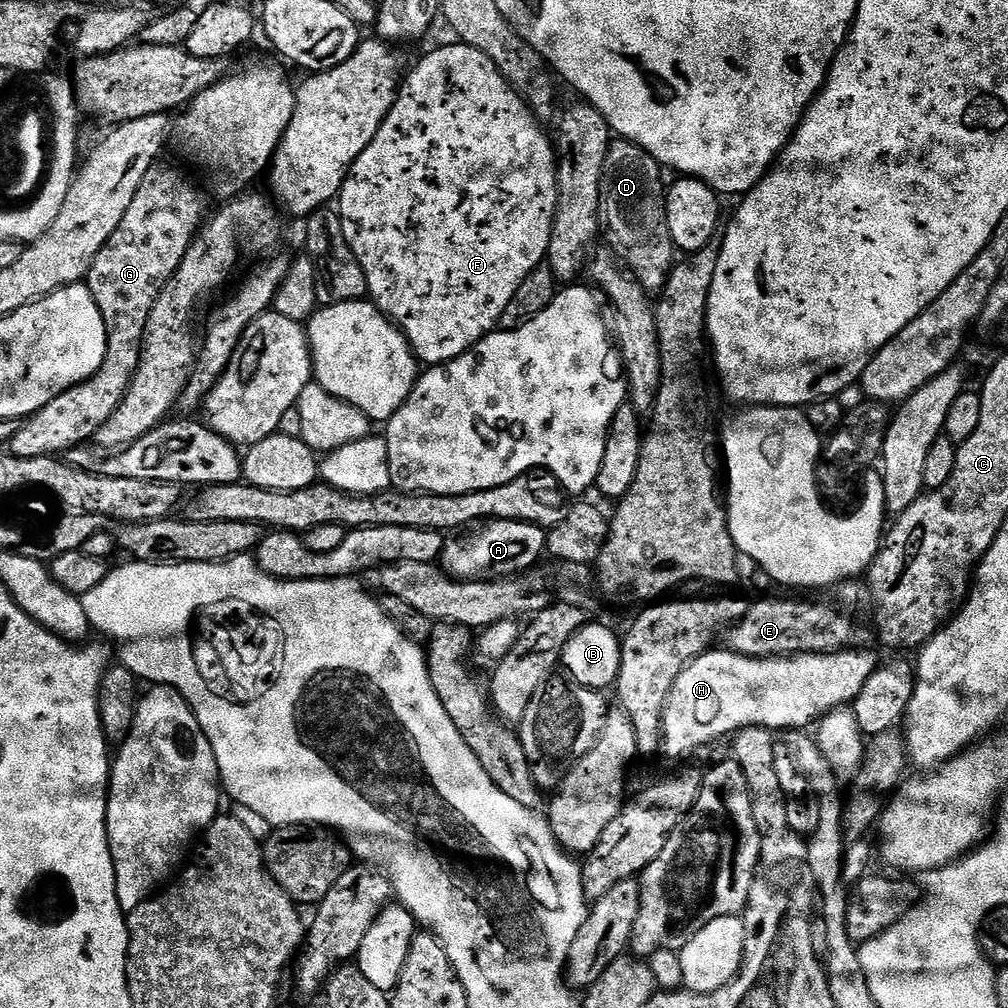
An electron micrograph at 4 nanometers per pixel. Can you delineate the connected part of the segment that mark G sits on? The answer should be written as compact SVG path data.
M157 162L150 170L146 170L146 178L142 178L142 186L138 186L138 194L134 194L134 202L130 202L130 210L118 222L118 230L110 234L106 246L98 250L98 258L94 258L94 266L90 266L86 283L102 318L106 322L108 335L108 353L104 364L89 380L75 384L70 390L55 396L46 406L42 406L33 416L27 417L21 423L14 438L7 444L7 451L18 458L42 458L43 456L59 457L60 452L68 452L75 444L91 441L96 432L110 418L122 402L132 384L138 362L140 350L144 346L144 331L146 322L150 318L150 310L158 298L158 294L170 282L174 270L182 262L186 250L196 239L196 233L202 227L204 216L204 200L200 192L179 172L168 164Z

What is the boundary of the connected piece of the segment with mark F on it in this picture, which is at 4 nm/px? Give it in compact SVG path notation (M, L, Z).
M451 42L445 48L436 48L429 56L420 60L412 73L403 77L398 95L388 116L382 122L374 142L362 150L360 157L352 164L352 170L344 180L338 197L338 211L346 242L358 258L366 274L368 296L373 304L403 332L408 345L416 354L421 365L444 364L458 358L478 343L499 325L500 315L506 310L514 290L522 286L522 278L530 274L539 264L545 263L552 223L556 217L558 186L556 185L556 150L553 141L543 132L541 121L528 110L520 95L504 80L494 62L468 44Z

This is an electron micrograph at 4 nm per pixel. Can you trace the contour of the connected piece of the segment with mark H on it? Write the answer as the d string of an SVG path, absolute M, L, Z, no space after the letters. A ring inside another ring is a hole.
M709 650L695 657L685 666L677 681L674 682L673 688L668 694L668 700L664 703L664 716L660 719L660 734L662 737L662 752L665 752L672 760L680 760L683 756L700 748L703 744L712 744L715 740L731 737L740 731L741 728L766 728L769 730L804 730L809 726L808 723L819 721L821 717L827 715L836 709L843 709L851 705L852 701L862 694L862 686L866 686L870 674L878 667L878 659L872 652L852 652L853 650L841 650L838 652L800 652L797 656L744 656L741 652L723 650L724 652L715 652Z

